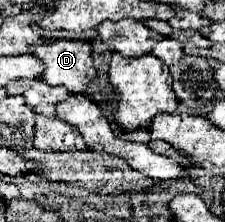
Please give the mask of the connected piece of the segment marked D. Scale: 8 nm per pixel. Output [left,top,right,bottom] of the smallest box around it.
[30,40,96,92]

